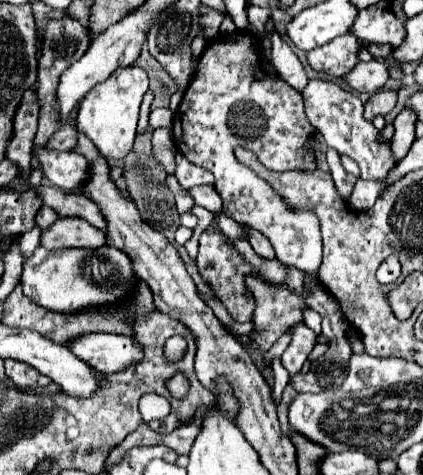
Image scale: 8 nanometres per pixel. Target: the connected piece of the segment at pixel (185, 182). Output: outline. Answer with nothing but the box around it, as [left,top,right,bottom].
[175,154,214,188]

